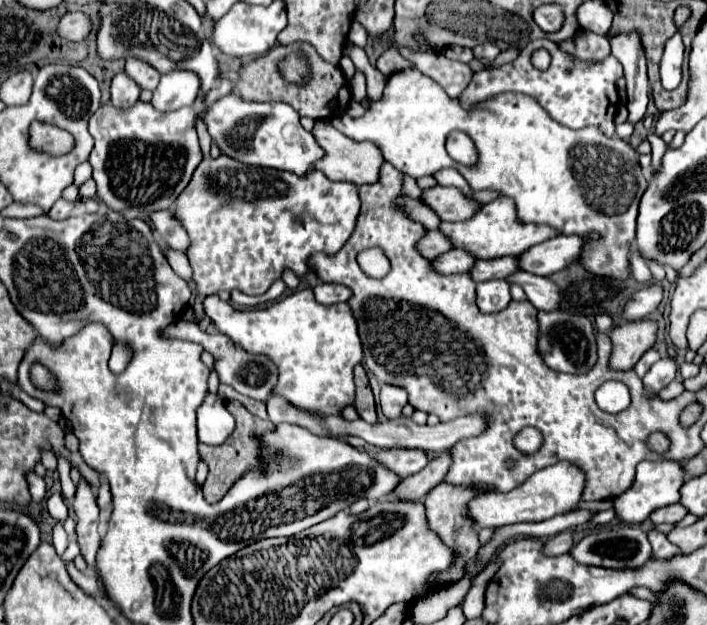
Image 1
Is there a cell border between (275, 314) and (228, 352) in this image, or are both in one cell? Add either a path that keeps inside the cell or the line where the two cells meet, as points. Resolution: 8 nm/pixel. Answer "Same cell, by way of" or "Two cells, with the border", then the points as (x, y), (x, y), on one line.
Two cells, with the border (214, 330), (226, 334), (236, 345), (242, 346), (248, 353), (263, 355), (271, 360), (275, 364), (276, 369), (278, 369), (278, 378), (275, 385)

